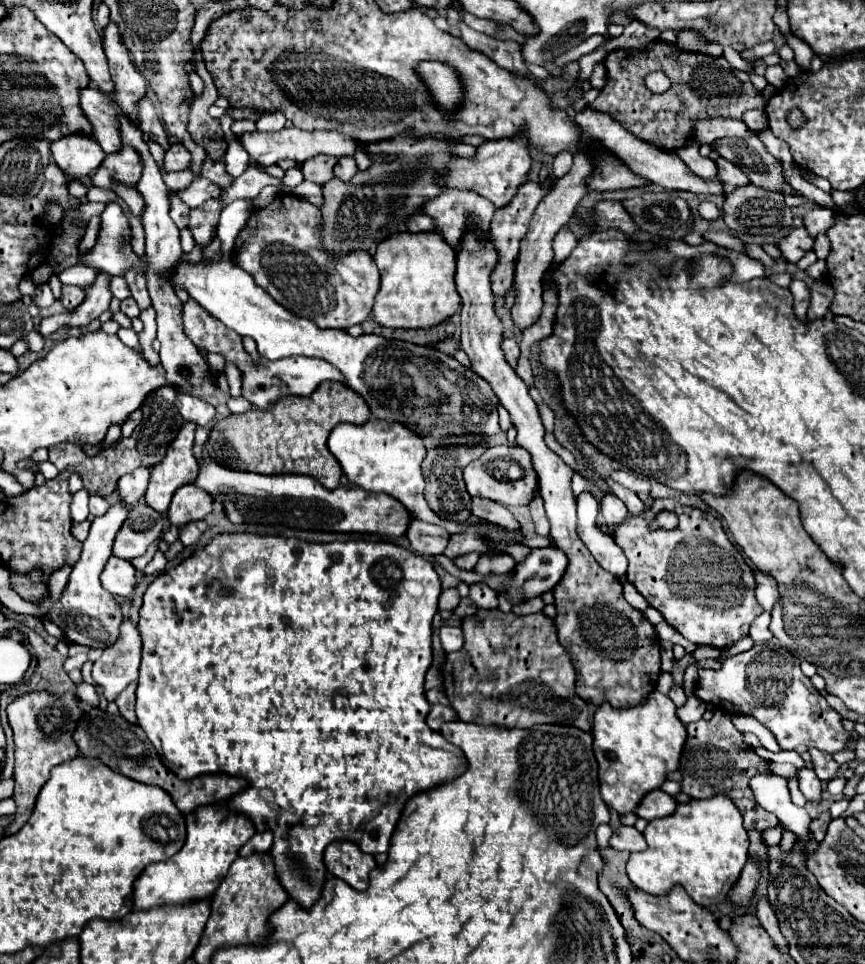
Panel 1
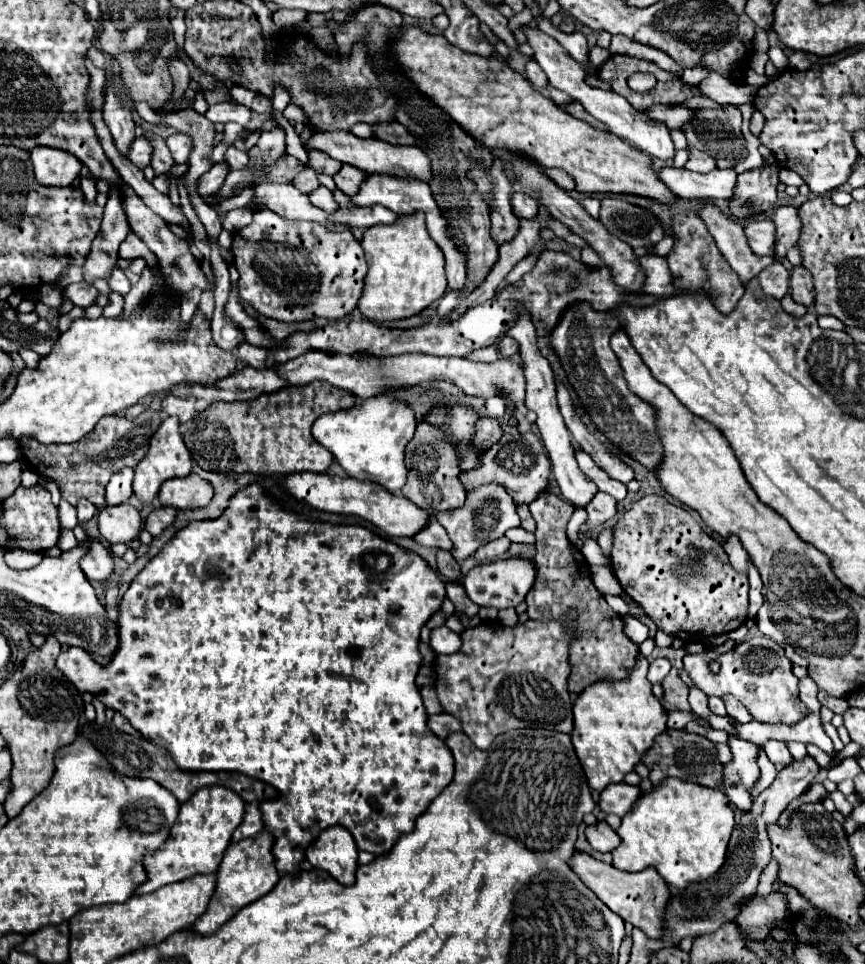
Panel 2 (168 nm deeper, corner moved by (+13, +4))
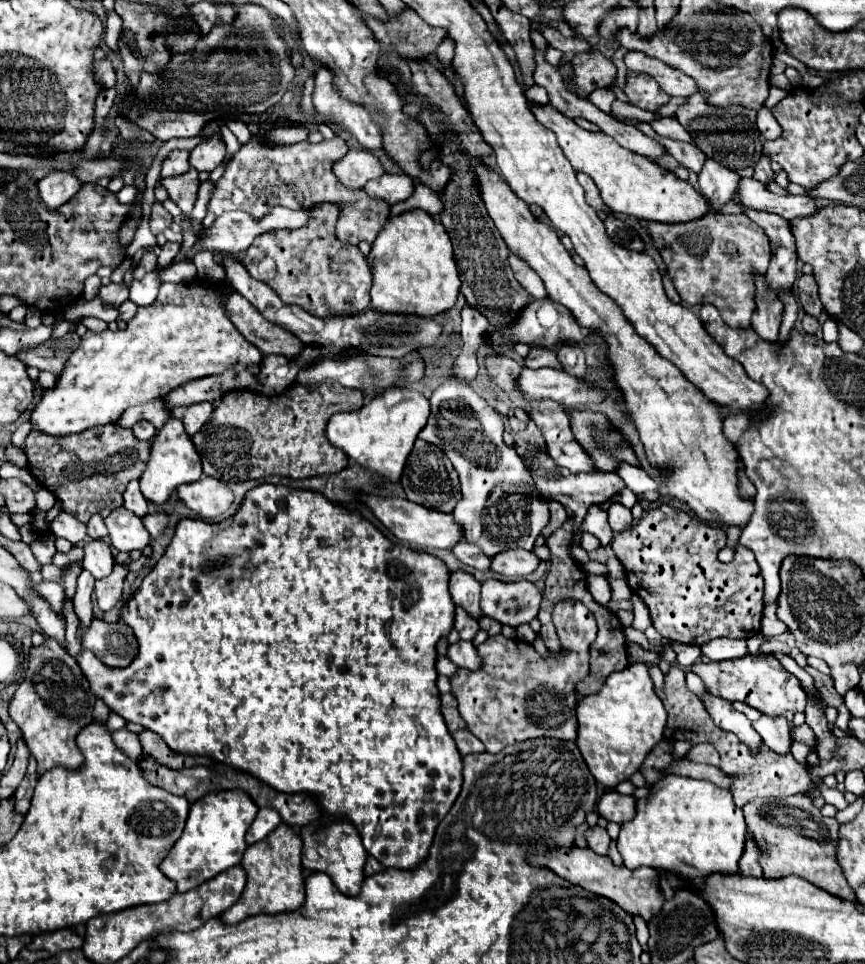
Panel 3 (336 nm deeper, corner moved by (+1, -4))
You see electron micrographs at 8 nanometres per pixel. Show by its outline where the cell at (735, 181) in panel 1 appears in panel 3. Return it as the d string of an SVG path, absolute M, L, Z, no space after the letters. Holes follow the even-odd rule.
M656 137L664 147L666 151L680 163L684 165L686 169L694 171L696 175L702 171L702 165L706 163L706 155L694 145L694 143L682 143L682 141L674 141L674 139L662 139L662 137Z

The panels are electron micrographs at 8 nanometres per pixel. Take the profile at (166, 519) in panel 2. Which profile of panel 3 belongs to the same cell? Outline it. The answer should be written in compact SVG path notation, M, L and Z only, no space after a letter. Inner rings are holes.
M150 513L144 517L144 525L150 533L150 537L158 537L162 535L162 531L168 527L168 521L170 521L170 515L168 513Z

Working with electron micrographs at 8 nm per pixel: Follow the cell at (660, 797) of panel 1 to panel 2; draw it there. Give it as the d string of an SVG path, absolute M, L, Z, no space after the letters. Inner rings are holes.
M628 783L608 785L598 799L598 807L604 813L616 813L618 817L626 815L632 809L632 803L640 797L640 789Z

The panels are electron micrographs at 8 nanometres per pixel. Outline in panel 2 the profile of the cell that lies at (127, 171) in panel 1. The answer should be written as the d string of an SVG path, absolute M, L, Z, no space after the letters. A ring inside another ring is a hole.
M138 137L134 143L132 143L132 149L130 149L130 155L128 159L138 167L138 169L146 169L152 161L152 143L148 137Z

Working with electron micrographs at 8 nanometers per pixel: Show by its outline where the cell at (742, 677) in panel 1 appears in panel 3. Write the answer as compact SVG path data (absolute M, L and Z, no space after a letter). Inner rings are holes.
M746 655L732 661L718 661L718 663L694 663L690 667L704 683L712 695L718 695L728 701L742 701L750 707L758 709L770 717L788 717L796 711L806 709L806 693L792 673L784 669L784 665L774 655Z

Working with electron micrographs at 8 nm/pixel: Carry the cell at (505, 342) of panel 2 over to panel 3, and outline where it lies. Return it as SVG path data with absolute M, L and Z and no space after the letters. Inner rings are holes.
M532 347L528 357L524 357L524 365L530 369L540 369L540 367L562 369L556 359L556 353L552 349L542 349L542 347Z

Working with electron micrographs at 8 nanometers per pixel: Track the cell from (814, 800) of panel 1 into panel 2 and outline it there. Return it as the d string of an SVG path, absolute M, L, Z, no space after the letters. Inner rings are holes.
M772 739L772 741L766 741L762 747L764 747L764 751L766 751L766 755L772 763L784 763L786 765L786 763L792 761L792 755L790 755L784 741L774 741Z

